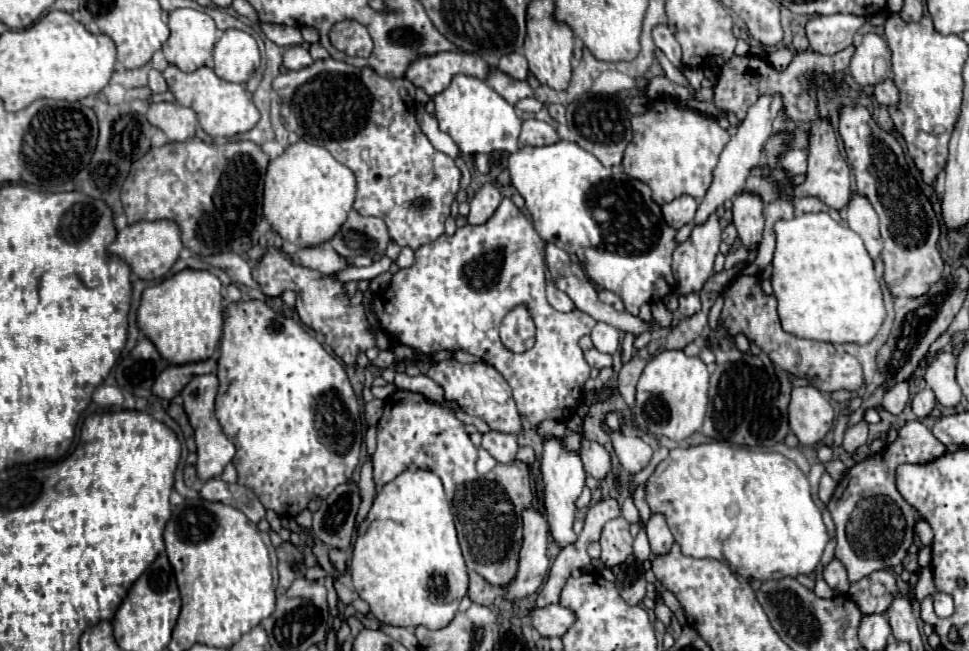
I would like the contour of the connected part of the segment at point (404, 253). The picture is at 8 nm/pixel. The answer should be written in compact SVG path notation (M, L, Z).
M405 246L405 248L401 250L399 258L397 258L397 266L399 266L399 268L409 268L409 266L413 266L413 264L415 264L415 252L413 252L409 246Z

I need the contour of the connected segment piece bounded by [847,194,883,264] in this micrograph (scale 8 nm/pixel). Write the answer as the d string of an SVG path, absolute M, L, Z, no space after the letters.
M855 194L847 206L847 224L853 232L857 232L869 252L869 256L873 258L873 262L877 264L883 252L883 240L879 234L879 220L877 214L873 210L873 206L867 202L867 198Z

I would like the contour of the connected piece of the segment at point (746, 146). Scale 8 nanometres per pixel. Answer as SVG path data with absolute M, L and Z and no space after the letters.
M781 94L761 96L753 106L749 106L749 110L747 110L743 122L739 124L737 134L729 140L729 144L725 146L725 150L723 150L723 154L721 154L721 158L719 158L719 166L715 168L713 184L711 184L711 188L707 190L703 202L701 202L699 208L697 208L697 214L695 214L695 222L697 222L697 224L703 224L711 212L715 212L719 206L723 206L725 200L729 200L729 198L733 198L735 194L741 192L741 188L743 188L743 184L745 184L745 178L747 178L747 176L751 174L751 170L753 170L755 166L759 166L761 160L763 160L763 154L761 154L763 144L765 144L765 140L769 138L769 134L773 132L771 124L773 124L773 120L777 118L777 114L779 114L781 108L783 108L783 98L781 98Z

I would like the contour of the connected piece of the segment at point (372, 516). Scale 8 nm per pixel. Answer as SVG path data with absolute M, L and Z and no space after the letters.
M405 470L399 478L383 486L369 510L365 532L357 534L349 570L355 592L369 604L373 616L387 626L425 626L429 630L439 630L455 618L459 600L463 600L469 588L469 574L439 476L429 470Z

